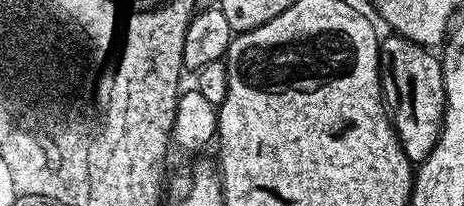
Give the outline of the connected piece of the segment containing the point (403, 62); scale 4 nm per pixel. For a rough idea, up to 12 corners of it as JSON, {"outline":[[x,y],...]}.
{"outline":[[400,36],[383,50],[391,122],[410,162],[437,143],[440,57]]}

